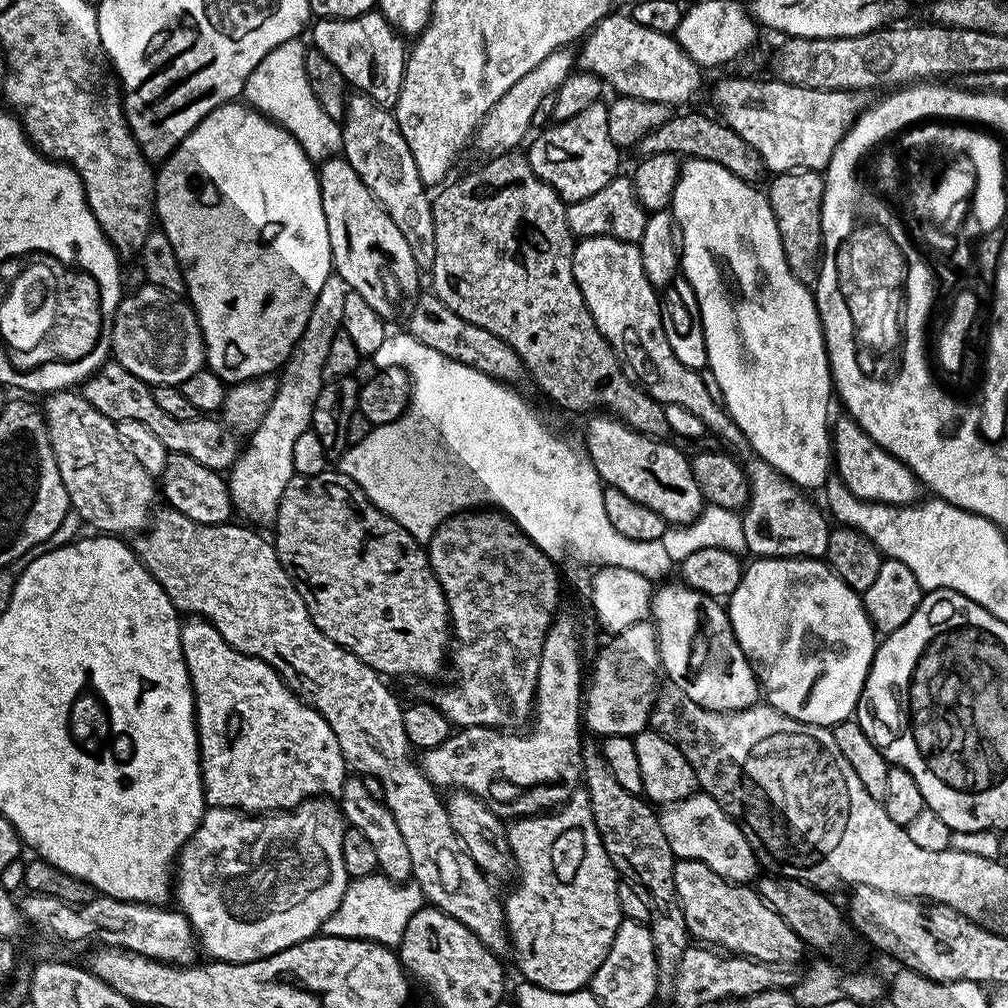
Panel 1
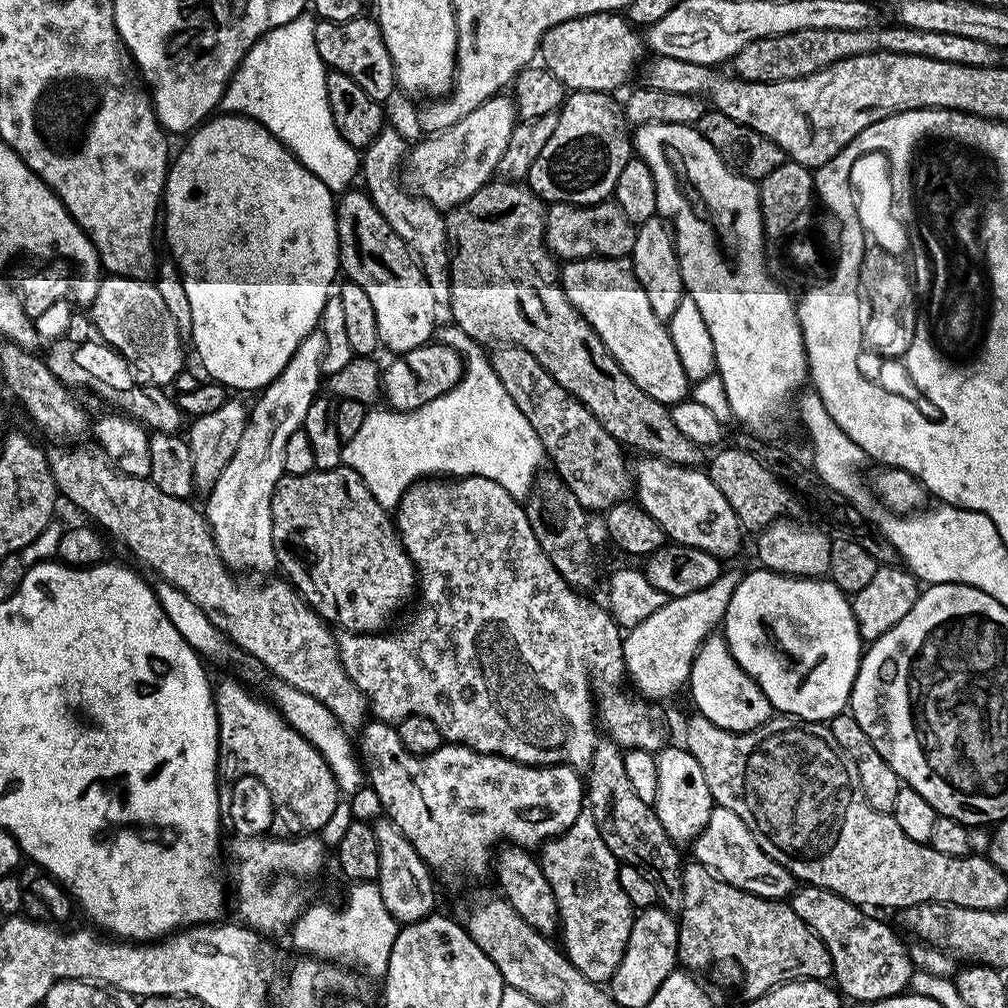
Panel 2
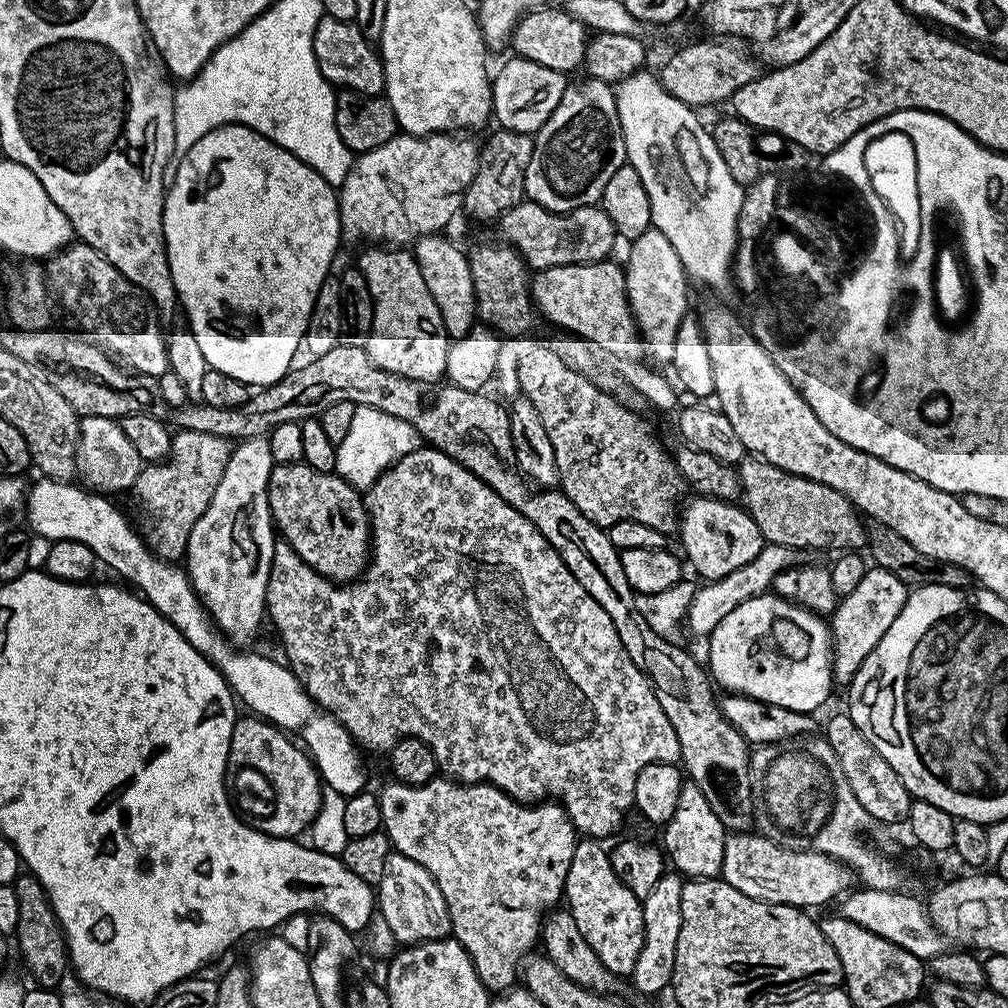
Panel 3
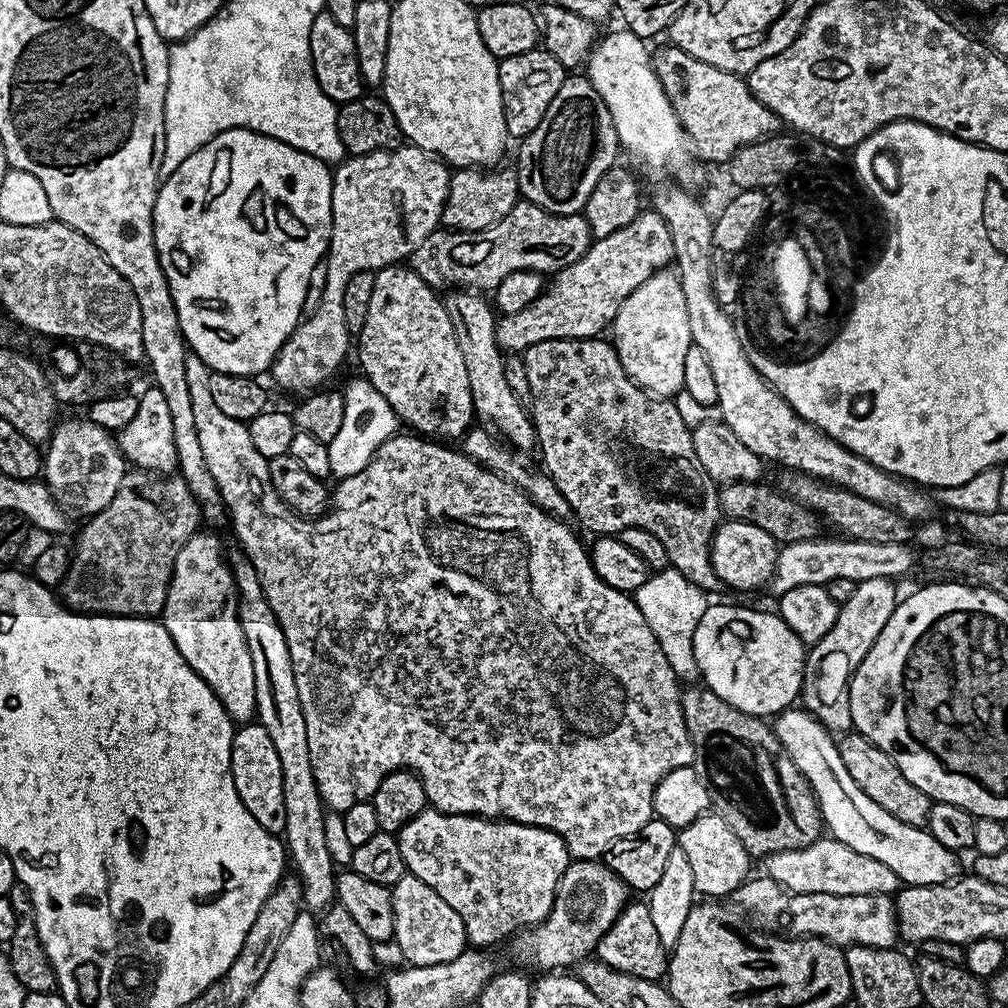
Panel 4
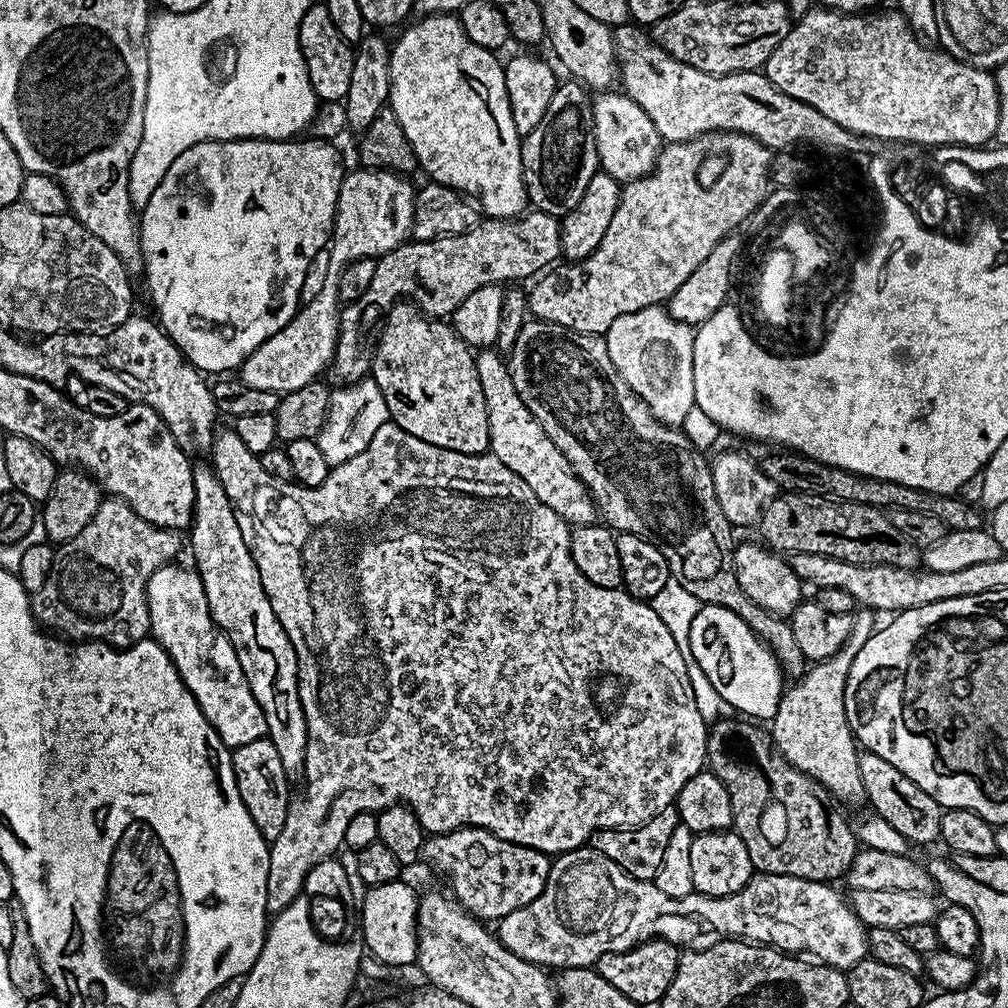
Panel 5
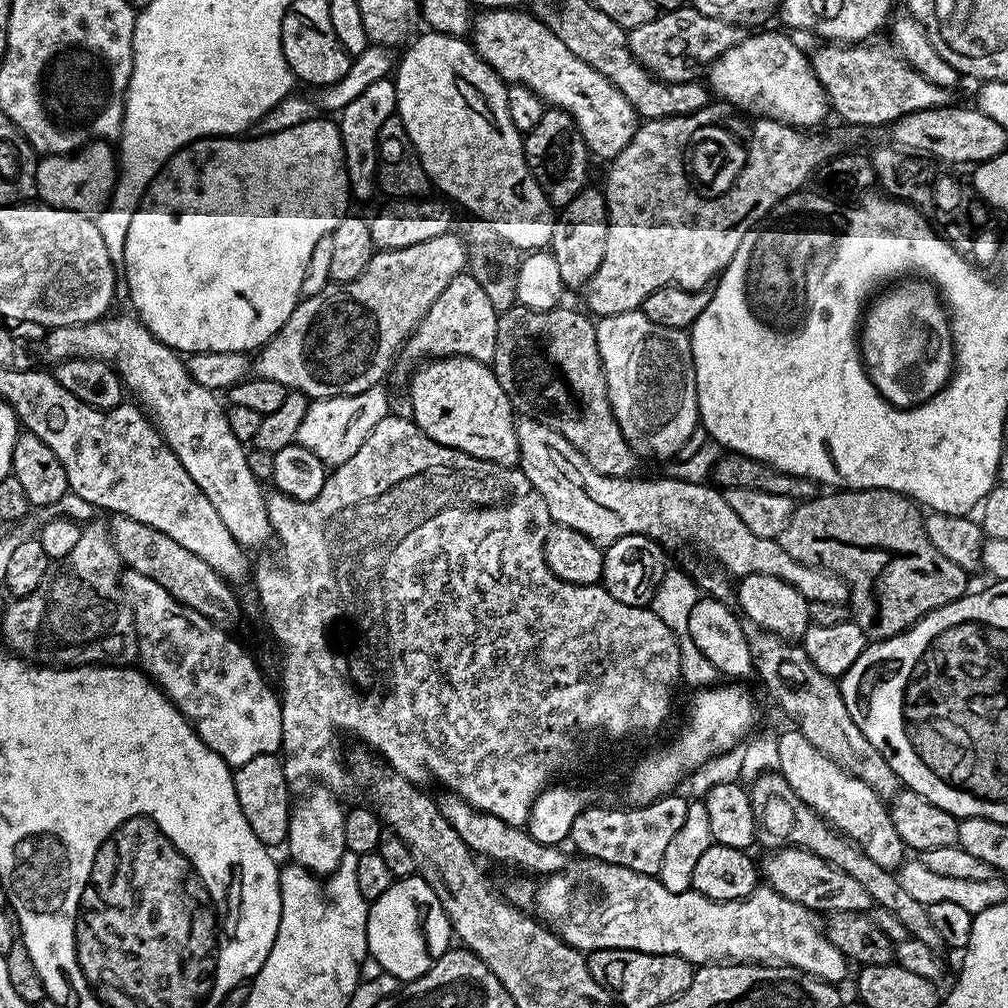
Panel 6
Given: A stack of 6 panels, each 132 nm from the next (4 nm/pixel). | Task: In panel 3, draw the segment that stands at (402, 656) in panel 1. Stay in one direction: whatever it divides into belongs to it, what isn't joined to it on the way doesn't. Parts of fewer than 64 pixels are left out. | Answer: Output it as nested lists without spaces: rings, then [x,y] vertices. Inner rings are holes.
[[[303,462],[299,464],[273,464],[272,473],[268,479],[268,505],[272,511],[275,531],[282,537],[283,543],[290,545],[294,554],[298,554],[298,558],[302,558],[302,562],[309,564],[315,572],[333,582],[351,582],[364,575],[370,563],[370,521],[365,497],[354,486],[350,486],[350,482],[346,482],[335,472],[319,472]]]

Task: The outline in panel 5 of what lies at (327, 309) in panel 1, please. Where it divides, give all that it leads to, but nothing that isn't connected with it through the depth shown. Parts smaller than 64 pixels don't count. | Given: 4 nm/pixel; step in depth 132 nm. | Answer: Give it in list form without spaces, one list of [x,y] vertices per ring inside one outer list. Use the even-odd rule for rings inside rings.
[[[179,563],[163,564],[154,574],[150,574],[146,586],[148,613],[150,614],[151,639],[166,650],[166,654],[174,662],[182,682],[194,694],[202,714],[206,714],[206,722],[214,726],[218,738],[229,750],[246,746],[246,742],[254,742],[267,737],[266,714],[262,714],[262,706],[254,698],[250,686],[246,682],[246,674],[242,674],[242,666],[238,663],[238,654],[234,654],[234,646],[226,638],[226,634],[212,620],[210,606],[206,602],[206,590],[202,586],[202,578],[195,567],[179,568]]]

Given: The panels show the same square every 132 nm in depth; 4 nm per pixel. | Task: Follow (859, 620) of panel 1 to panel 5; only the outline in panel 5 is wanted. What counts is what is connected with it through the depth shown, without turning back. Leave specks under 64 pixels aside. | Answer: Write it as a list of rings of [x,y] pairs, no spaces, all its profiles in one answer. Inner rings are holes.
[[[713,604],[701,606],[698,618],[694,618],[694,626],[690,626],[690,650],[692,659],[698,662],[702,670],[707,687],[712,687],[730,707],[737,708],[740,711],[737,713],[760,722],[771,721],[772,715],[778,710],[778,702],[786,691],[786,677],[776,655],[756,637],[750,626],[746,626],[746,622],[742,622],[742,618],[738,618],[738,614]]]

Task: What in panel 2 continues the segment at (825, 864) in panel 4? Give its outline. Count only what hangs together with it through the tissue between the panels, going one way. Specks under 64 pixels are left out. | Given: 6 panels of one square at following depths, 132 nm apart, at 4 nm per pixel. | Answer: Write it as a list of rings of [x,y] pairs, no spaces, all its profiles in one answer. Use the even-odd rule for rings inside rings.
[[[713,807],[710,822],[694,842],[695,848],[695,863],[706,865],[711,872],[730,882],[730,886],[738,886],[738,890],[746,890],[767,900],[783,901],[791,897],[797,887],[796,877],[778,866],[778,862],[774,862],[774,858],[770,858],[770,854],[766,854],[758,842],[754,842],[754,834],[746,830],[746,822],[742,822],[734,810]]]

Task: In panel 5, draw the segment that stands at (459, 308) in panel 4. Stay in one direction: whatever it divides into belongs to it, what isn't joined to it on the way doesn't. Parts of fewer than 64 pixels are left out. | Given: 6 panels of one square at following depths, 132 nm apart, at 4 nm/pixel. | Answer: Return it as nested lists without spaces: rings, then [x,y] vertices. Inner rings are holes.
[[[480,350],[475,353],[478,378],[482,382],[482,394],[486,398],[486,410],[490,422],[490,442],[488,447],[491,455],[503,462],[554,514],[568,521],[569,525],[590,524],[597,519],[596,501],[588,492],[588,487],[578,479],[570,462],[550,442],[550,434],[542,430],[542,426],[526,410],[526,402],[518,398],[518,390],[514,390],[514,382],[510,378],[507,359],[496,350]]]

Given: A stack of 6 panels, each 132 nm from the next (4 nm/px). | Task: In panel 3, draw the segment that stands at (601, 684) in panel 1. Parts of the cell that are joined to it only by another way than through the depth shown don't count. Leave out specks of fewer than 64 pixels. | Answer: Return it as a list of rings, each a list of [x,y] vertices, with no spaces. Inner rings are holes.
[[[765,543],[764,548],[758,550],[758,558],[754,558],[754,562],[746,562],[746,566],[734,570],[734,574],[726,574],[726,578],[718,578],[697,587],[688,607],[687,631],[689,628],[694,635],[701,636],[701,638],[711,636],[712,631],[718,626],[718,622],[722,622],[722,618],[726,618],[726,614],[730,614],[730,610],[734,610],[734,606],[742,606],[742,602],[746,602],[750,598],[765,595],[771,589],[774,578],[778,578],[778,574],[782,570],[797,567],[805,563],[805,560],[805,553],[799,548]]]

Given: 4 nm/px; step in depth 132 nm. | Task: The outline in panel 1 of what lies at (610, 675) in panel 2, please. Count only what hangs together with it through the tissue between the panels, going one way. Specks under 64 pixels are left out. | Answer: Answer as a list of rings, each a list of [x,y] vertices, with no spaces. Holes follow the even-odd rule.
[[[499,510],[457,512],[427,541],[426,551],[448,603],[450,636],[454,641],[450,668],[456,671],[456,688],[438,689],[430,696],[430,703],[442,710],[457,729],[516,730],[519,724],[527,725],[534,712],[542,646],[558,615],[560,580],[556,577],[557,565]]]

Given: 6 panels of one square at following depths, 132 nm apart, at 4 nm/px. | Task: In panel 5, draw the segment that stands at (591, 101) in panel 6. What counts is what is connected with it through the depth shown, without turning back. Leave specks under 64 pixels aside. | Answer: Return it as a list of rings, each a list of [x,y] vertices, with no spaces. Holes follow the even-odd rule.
[[[604,90],[593,97],[592,121],[594,122],[595,148],[601,171],[621,184],[640,180],[652,172],[660,156],[664,141],[646,112],[627,93]]]

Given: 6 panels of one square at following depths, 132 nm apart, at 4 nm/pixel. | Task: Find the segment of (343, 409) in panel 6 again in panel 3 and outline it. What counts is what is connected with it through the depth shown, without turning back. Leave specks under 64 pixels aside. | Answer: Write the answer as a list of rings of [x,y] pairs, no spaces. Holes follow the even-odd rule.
[[[357,407],[346,438],[336,445],[335,473],[350,482],[350,486],[366,490],[391,464],[413,452],[417,446],[416,431],[406,422],[390,414],[382,414],[382,410]]]

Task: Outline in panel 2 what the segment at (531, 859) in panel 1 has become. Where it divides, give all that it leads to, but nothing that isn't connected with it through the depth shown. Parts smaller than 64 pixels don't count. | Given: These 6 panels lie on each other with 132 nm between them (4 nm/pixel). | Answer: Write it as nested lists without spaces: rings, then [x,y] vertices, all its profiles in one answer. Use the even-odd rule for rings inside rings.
[[[581,811],[580,816],[562,836],[553,836],[539,849],[540,869],[546,874],[550,886],[554,890],[556,905],[560,911],[559,935],[564,935],[562,951],[573,966],[595,984],[604,986],[611,981],[614,970],[618,970],[618,962],[622,962],[622,954],[628,945],[630,930],[634,919],[634,909],[626,898],[620,885],[620,870],[614,854],[602,842],[602,834],[594,822],[591,811]]]

